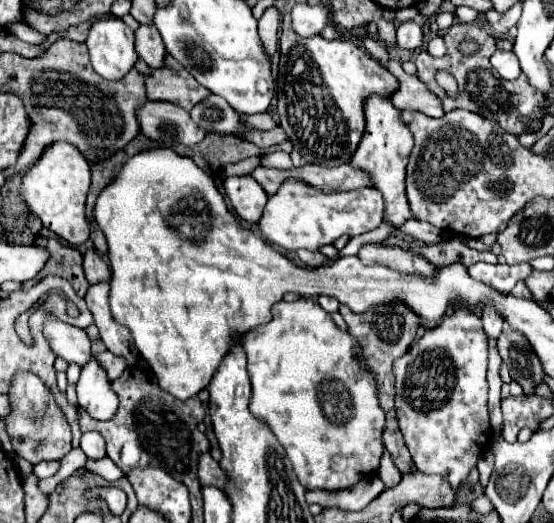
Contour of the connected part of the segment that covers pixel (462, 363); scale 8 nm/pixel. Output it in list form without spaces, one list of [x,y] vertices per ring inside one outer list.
[[[464,303],[454,307],[450,317],[444,317],[438,325],[428,329],[416,343],[394,361],[394,377],[396,377],[396,419],[400,431],[404,435],[406,447],[412,453],[414,465],[418,471],[428,475],[444,475],[450,485],[458,489],[462,481],[466,481],[470,469],[478,463],[486,443],[490,441],[490,421],[488,421],[488,383],[486,383],[486,367],[488,367],[488,341],[482,329],[482,321]]]

